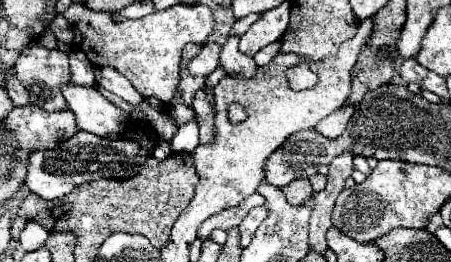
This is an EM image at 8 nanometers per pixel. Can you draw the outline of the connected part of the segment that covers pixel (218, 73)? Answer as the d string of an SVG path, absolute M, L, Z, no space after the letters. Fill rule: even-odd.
M218 66L207 78L205 81L205 86L203 90L205 91L208 100L212 104L212 106L215 109L215 100L214 100L214 94L213 89L218 84L220 79L226 75L226 72L221 66Z

